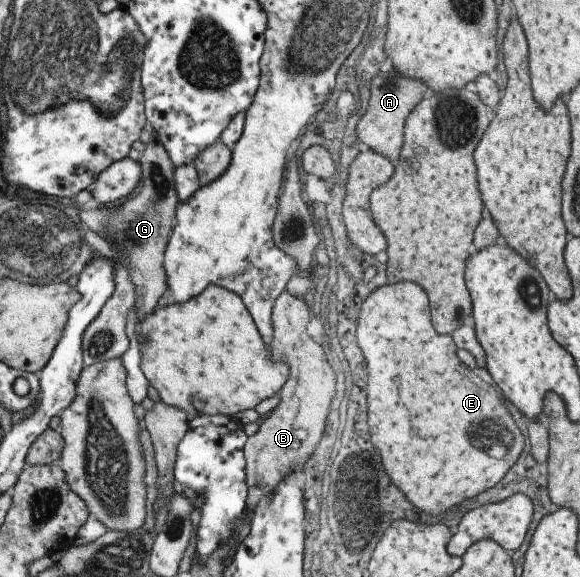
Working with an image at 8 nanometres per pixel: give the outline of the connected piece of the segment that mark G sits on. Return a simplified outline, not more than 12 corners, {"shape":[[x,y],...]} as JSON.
{"shape":[[158,137],[138,193],[78,211],[127,268],[140,321],[167,289],[163,253],[178,197]]}

